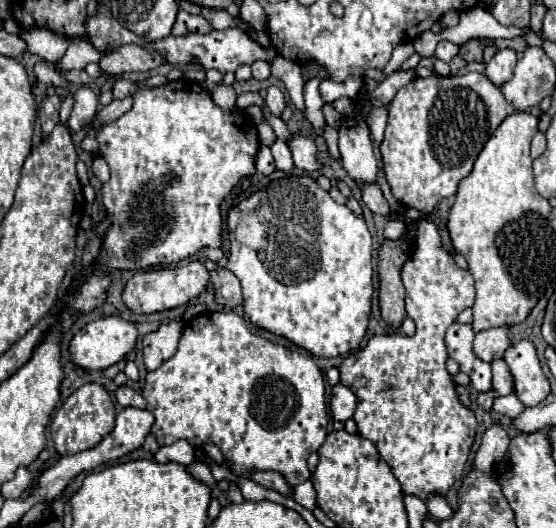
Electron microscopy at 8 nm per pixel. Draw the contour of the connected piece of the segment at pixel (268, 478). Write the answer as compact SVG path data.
M253 470L249 478L251 478L253 482L257 482L259 486L263 486L263 488L277 490L279 494L291 496L291 488L287 486L285 478L283 478L279 472L261 472L261 470Z

